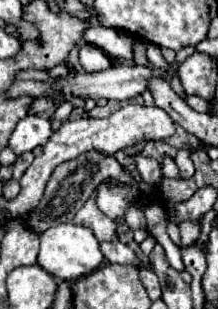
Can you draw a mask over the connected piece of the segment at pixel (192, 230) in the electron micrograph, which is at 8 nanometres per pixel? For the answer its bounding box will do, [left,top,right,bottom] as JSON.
[180,221,202,245]

